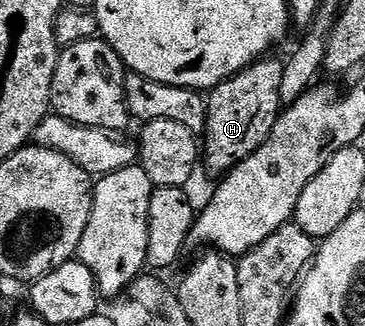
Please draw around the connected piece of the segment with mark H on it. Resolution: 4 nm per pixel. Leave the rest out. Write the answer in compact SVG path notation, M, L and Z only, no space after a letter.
M266 57L209 92L206 105L204 167L229 173L268 141L284 104L280 93L283 60Z

